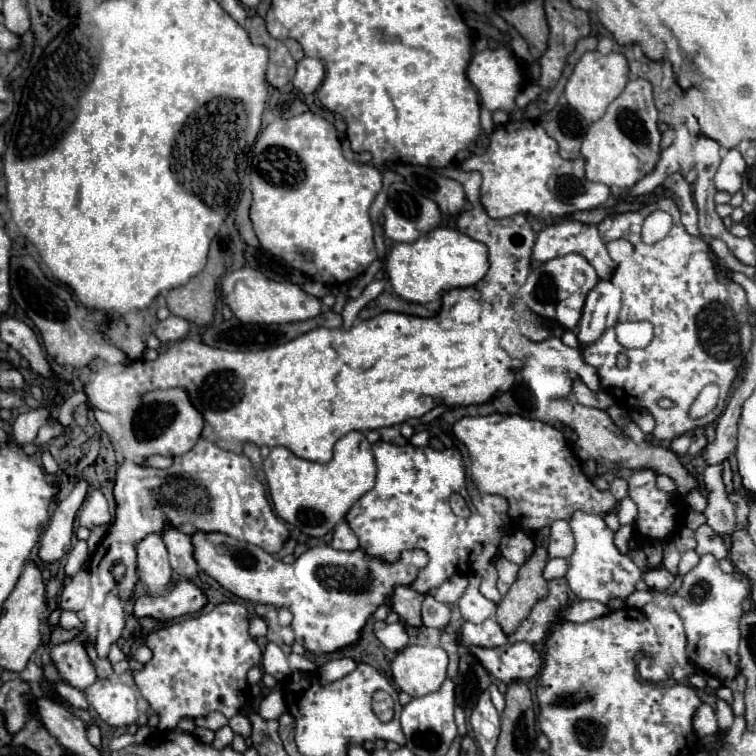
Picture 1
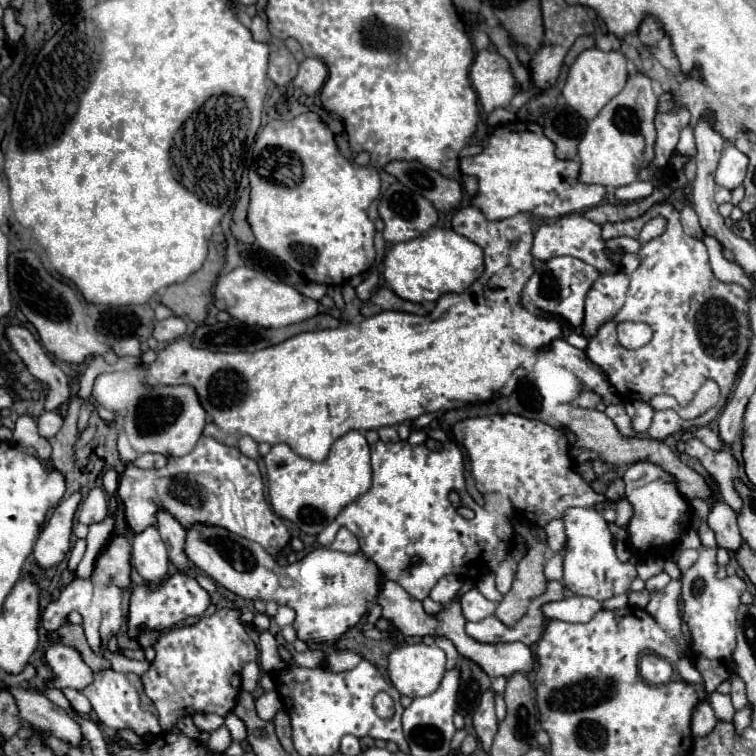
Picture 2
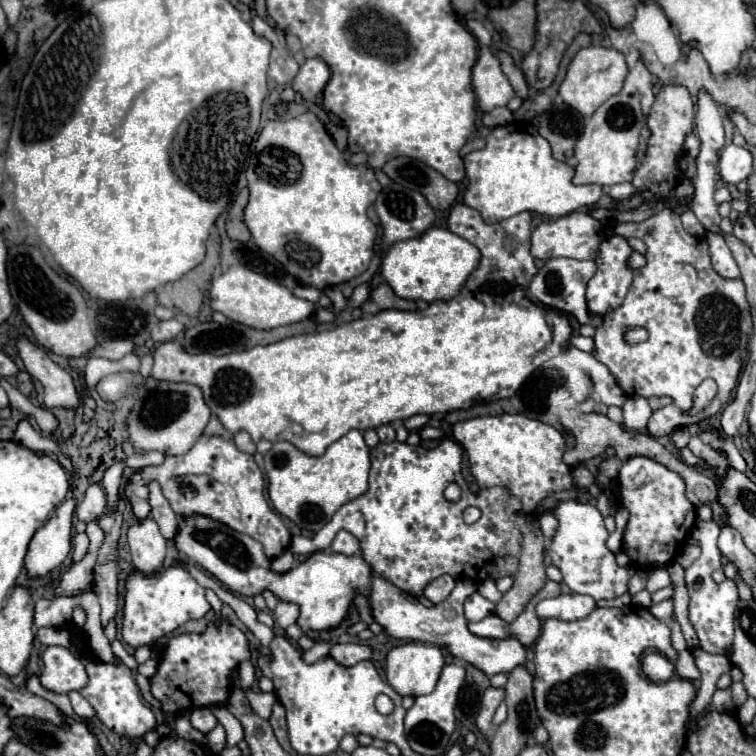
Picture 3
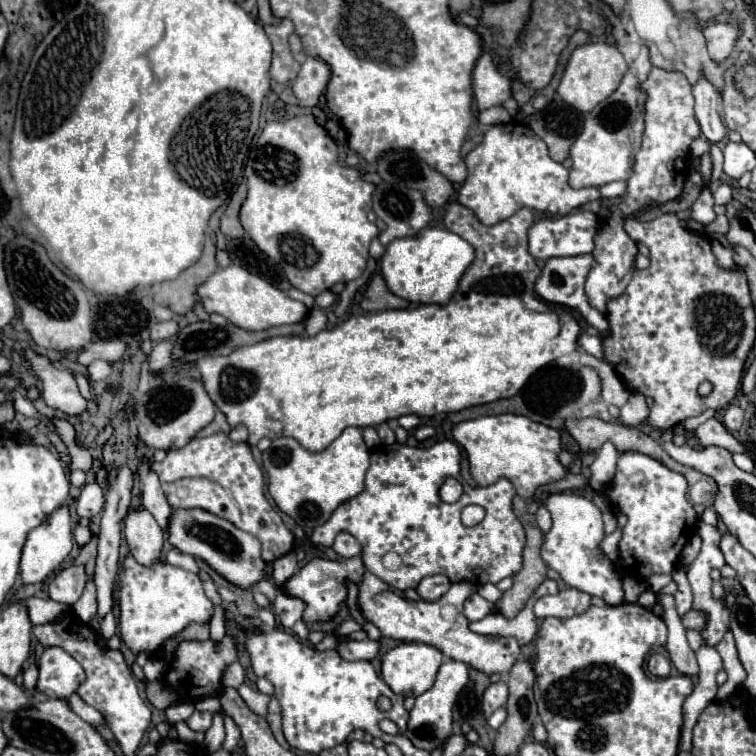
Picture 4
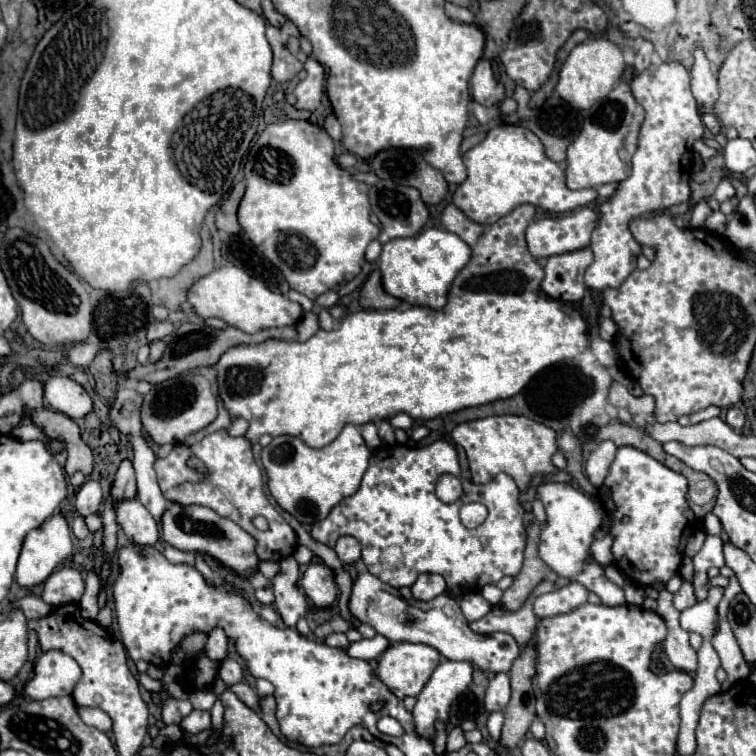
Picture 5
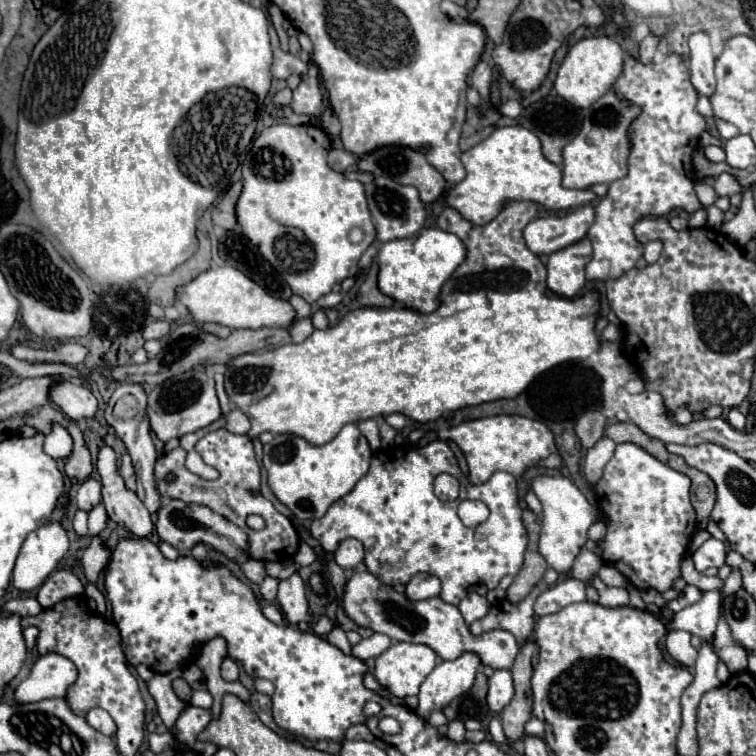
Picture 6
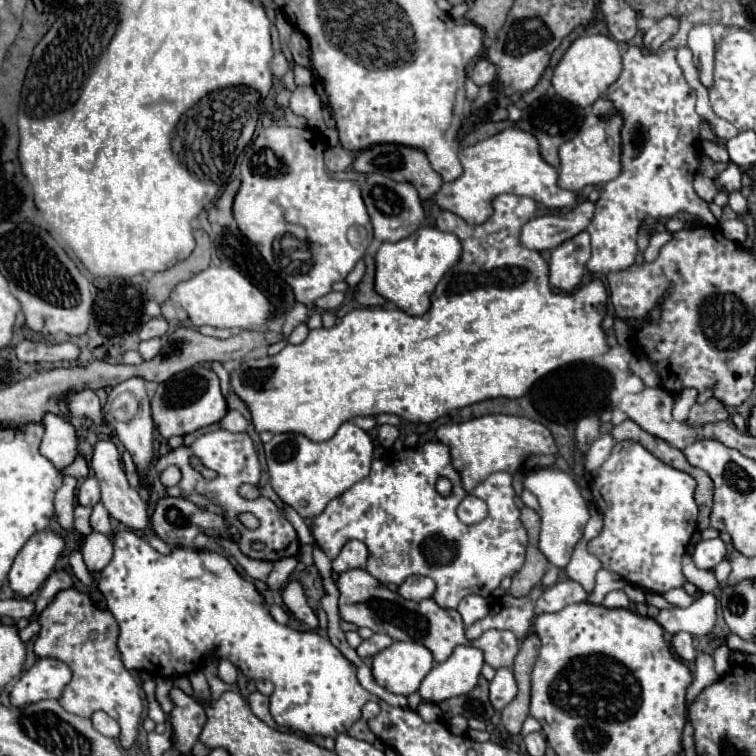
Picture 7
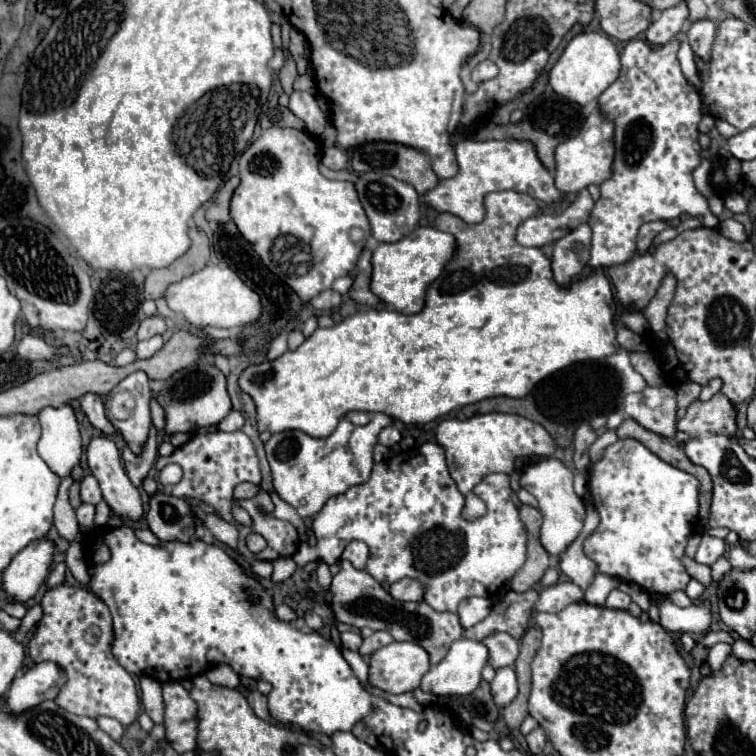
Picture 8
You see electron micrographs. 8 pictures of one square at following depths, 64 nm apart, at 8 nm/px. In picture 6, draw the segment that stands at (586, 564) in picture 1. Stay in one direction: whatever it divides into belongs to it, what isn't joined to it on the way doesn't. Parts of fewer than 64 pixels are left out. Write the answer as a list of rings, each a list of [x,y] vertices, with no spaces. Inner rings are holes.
[[[536,476],[530,482],[532,492],[542,502],[542,532],[540,532],[540,554],[560,574],[568,574],[580,548],[586,544],[588,528],[596,520],[594,506],[566,476]],[[594,576],[594,588],[600,594],[600,604],[608,606],[608,608],[616,608],[616,606],[628,606],[628,590],[620,590],[620,588],[606,588],[596,576]]]

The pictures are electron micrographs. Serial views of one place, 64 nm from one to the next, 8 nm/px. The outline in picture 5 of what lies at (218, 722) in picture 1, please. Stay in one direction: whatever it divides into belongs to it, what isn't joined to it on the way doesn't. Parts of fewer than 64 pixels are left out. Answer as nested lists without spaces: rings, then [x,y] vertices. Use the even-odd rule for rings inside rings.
[[[192,710],[186,718],[182,718],[180,728],[186,734],[198,734],[198,732],[210,728],[210,712],[206,712],[206,710]]]

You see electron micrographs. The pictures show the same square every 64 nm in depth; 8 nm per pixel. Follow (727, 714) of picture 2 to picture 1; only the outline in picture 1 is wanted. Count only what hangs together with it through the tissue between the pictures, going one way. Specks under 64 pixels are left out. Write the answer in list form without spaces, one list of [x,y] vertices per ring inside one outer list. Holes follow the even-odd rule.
[[[722,698],[716,700],[716,716],[718,716],[718,728],[720,730],[726,730],[732,726],[732,720],[734,720],[734,714],[732,714],[732,708],[728,702],[724,702]]]

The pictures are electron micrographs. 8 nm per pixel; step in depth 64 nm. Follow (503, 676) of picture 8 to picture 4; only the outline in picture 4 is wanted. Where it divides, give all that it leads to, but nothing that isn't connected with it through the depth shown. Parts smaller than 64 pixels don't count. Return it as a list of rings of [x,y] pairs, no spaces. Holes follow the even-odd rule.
[[[498,680],[494,684],[490,684],[484,692],[484,702],[482,702],[482,710],[484,710],[484,716],[488,718],[494,710],[502,708],[508,700],[508,684],[504,680]]]

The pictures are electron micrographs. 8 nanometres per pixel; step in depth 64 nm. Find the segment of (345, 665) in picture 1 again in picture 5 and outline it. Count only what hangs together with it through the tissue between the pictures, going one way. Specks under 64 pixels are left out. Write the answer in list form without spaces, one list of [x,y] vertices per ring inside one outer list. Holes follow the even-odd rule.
[[[376,634],[374,638],[370,640],[360,640],[360,642],[354,642],[350,644],[350,648],[346,650],[352,658],[360,658],[360,660],[372,660],[372,658],[378,658],[386,648],[390,646],[390,640],[382,634]]]

